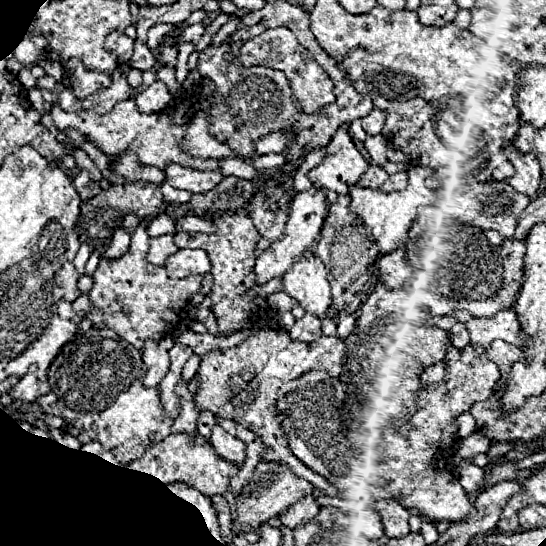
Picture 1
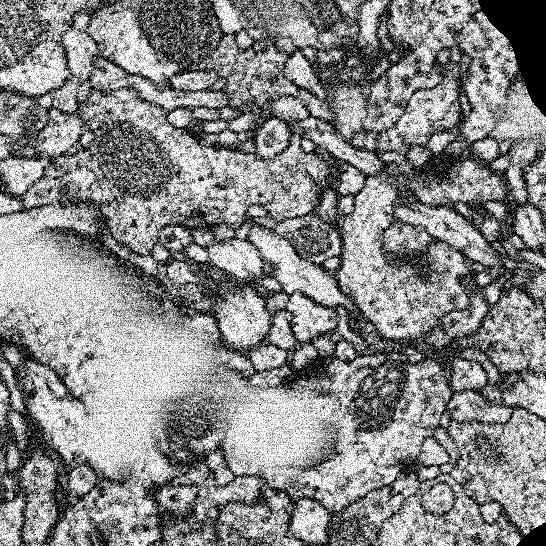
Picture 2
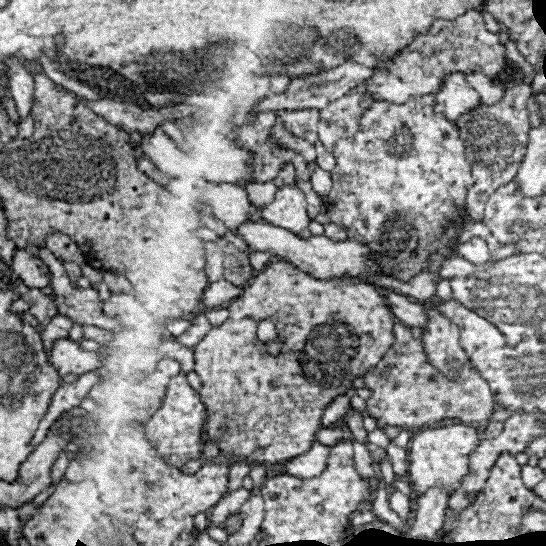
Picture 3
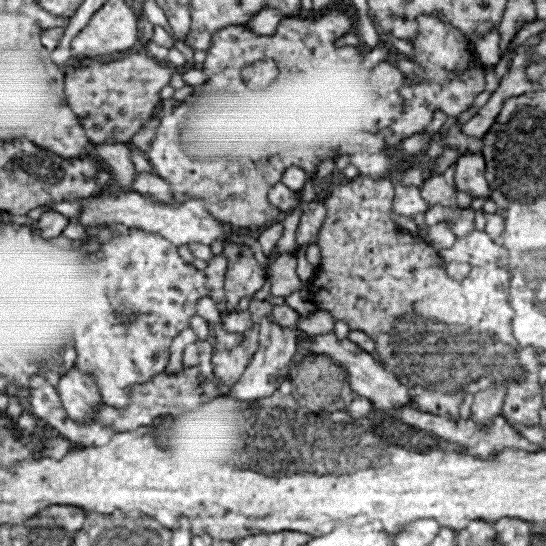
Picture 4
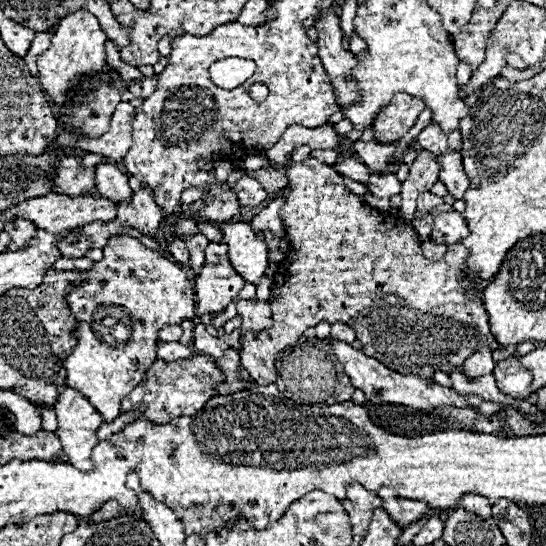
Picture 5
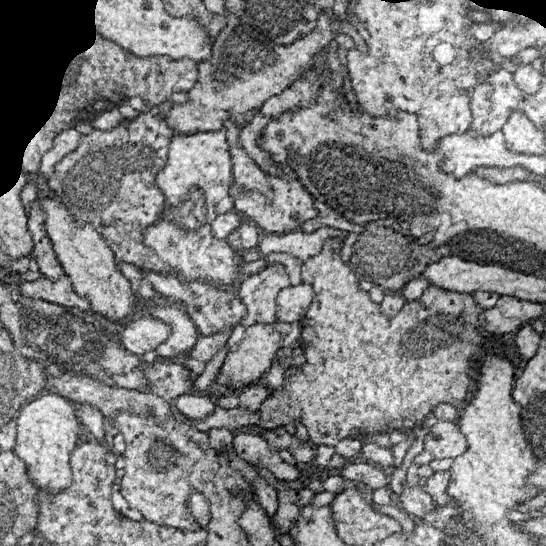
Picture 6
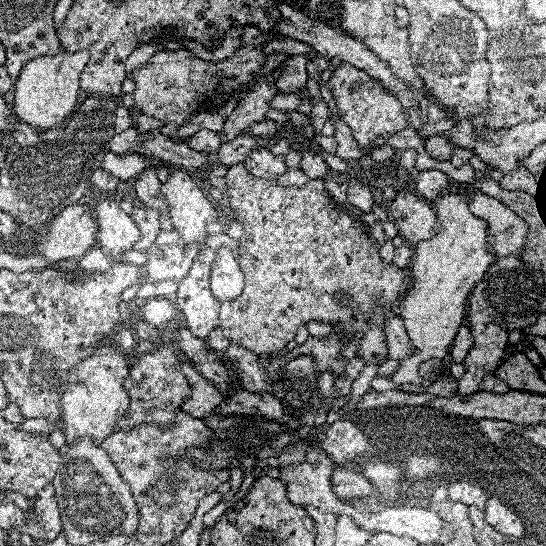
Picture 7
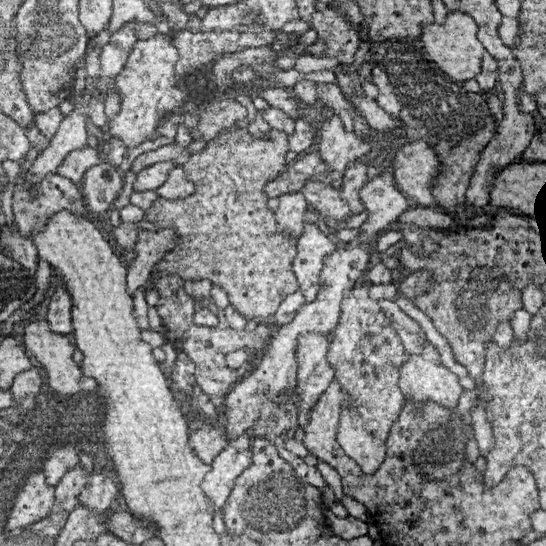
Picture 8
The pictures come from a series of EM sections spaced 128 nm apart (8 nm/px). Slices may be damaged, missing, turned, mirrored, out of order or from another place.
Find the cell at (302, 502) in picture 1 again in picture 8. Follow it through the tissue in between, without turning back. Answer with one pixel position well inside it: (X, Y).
(58, 312)

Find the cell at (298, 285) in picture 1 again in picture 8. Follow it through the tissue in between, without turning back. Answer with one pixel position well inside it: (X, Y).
(337, 148)

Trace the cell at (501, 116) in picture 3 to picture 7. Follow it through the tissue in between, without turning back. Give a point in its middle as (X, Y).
(34, 327)

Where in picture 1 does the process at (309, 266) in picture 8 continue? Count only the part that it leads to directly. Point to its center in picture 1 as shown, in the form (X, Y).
(344, 167)

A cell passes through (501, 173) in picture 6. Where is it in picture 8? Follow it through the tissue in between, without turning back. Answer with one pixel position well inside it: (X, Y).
(208, 443)

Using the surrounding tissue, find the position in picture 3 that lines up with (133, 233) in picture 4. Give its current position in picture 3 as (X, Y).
(398, 243)

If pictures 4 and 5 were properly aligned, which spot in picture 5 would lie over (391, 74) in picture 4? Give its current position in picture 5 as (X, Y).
(362, 63)

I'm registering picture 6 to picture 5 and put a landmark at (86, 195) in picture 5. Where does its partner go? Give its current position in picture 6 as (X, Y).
(106, 332)

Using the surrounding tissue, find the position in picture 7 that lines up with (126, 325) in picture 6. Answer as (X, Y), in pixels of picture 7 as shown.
(81, 216)

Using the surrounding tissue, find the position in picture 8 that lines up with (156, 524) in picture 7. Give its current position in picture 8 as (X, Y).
(380, 477)

